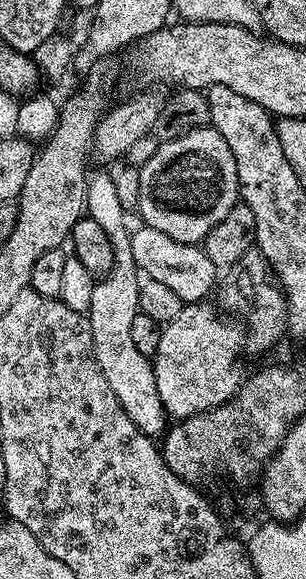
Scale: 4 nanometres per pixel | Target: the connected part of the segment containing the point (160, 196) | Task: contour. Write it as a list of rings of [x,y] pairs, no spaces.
[[[212,125],[188,131],[177,139],[164,140],[153,156],[140,164],[139,170],[139,201],[135,211],[141,214],[140,222],[151,229],[159,229],[159,233],[167,233],[167,237],[177,243],[204,244],[207,233],[211,233],[211,229],[215,229],[215,225],[219,225],[239,201],[235,157],[231,149],[227,149],[227,141],[223,141]]]

